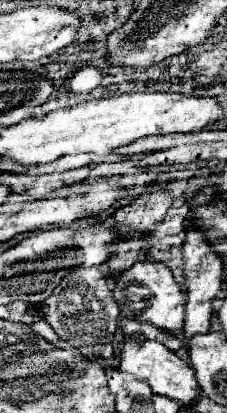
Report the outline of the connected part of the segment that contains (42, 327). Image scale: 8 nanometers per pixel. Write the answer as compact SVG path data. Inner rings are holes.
M38 321L38 323L34 323L32 325L32 329L36 331L36 333L40 333L42 337L46 337L54 347L64 347L64 349L70 349L70 351L74 351L72 347L68 347L68 343L66 341L62 341L62 339L58 339L58 335L52 331L52 327L46 323L46 321Z

